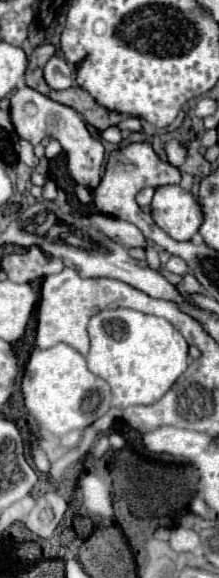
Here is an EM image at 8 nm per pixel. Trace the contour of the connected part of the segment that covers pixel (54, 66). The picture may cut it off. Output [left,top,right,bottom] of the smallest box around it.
[44,56,72,90]

